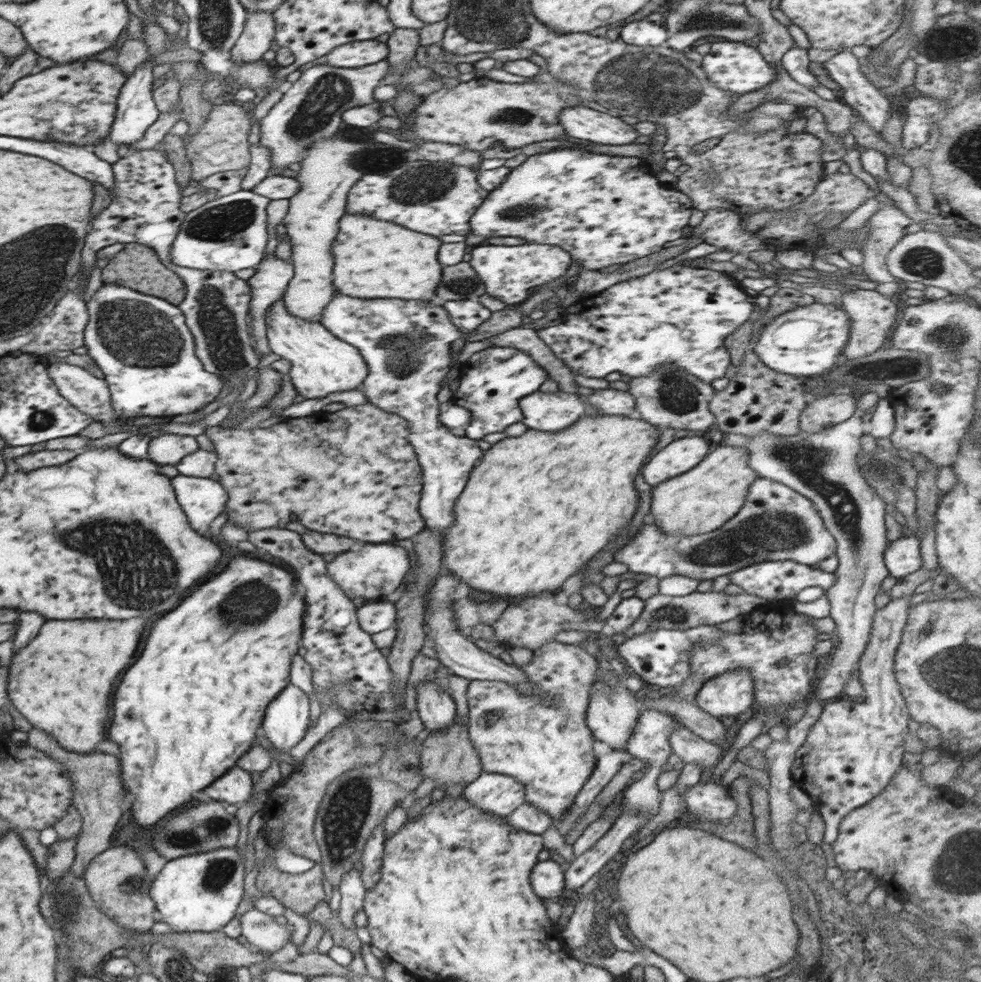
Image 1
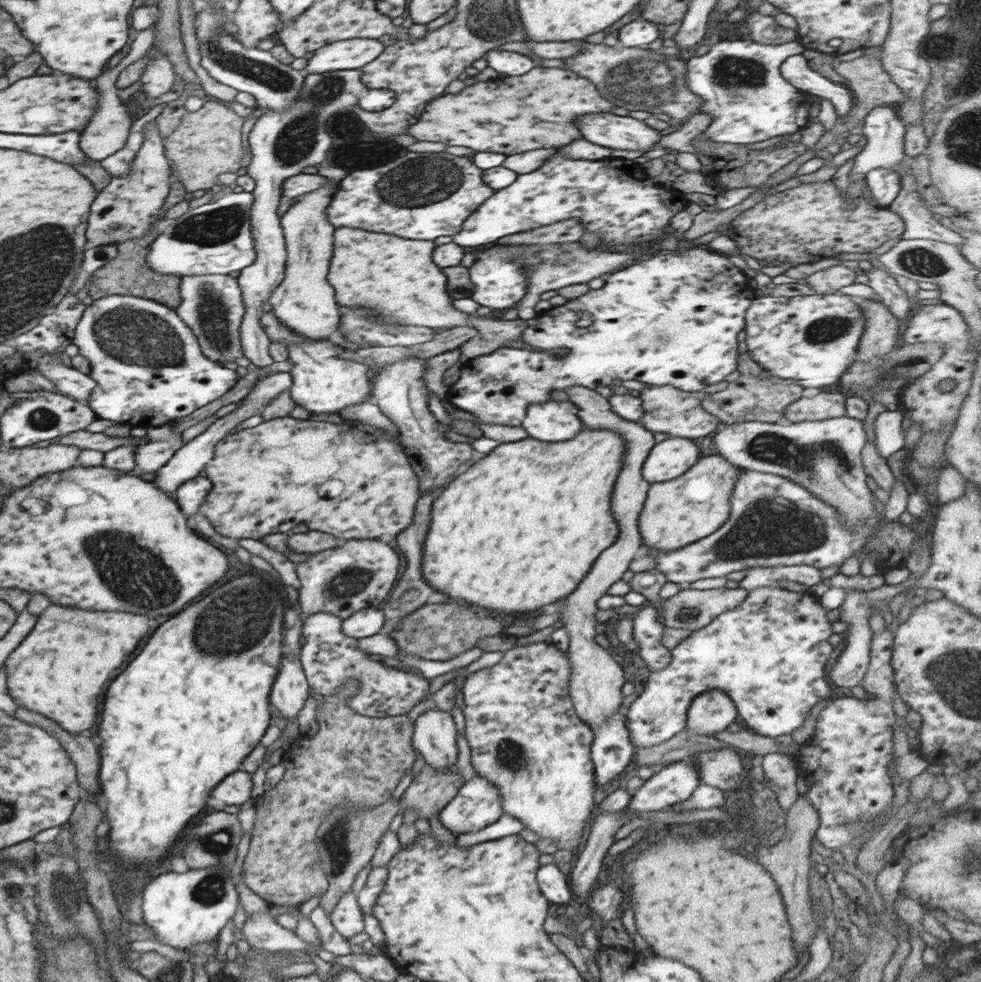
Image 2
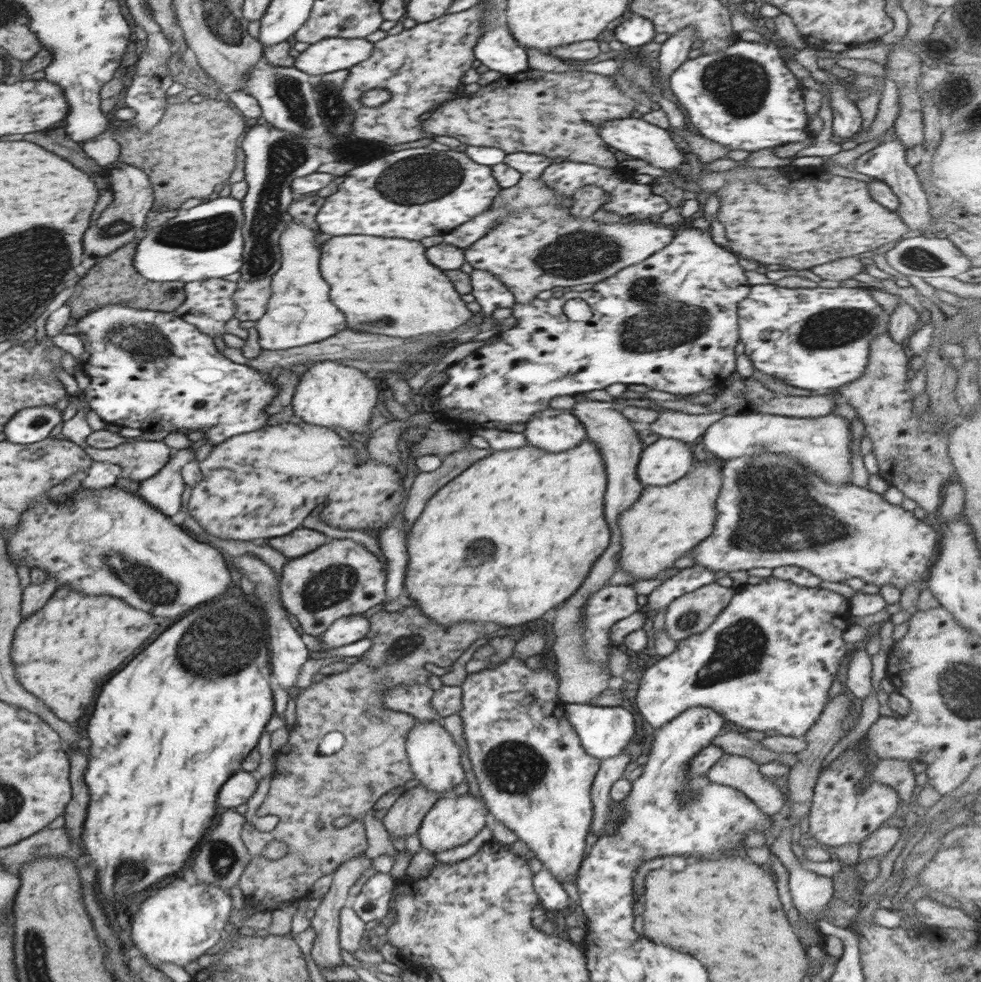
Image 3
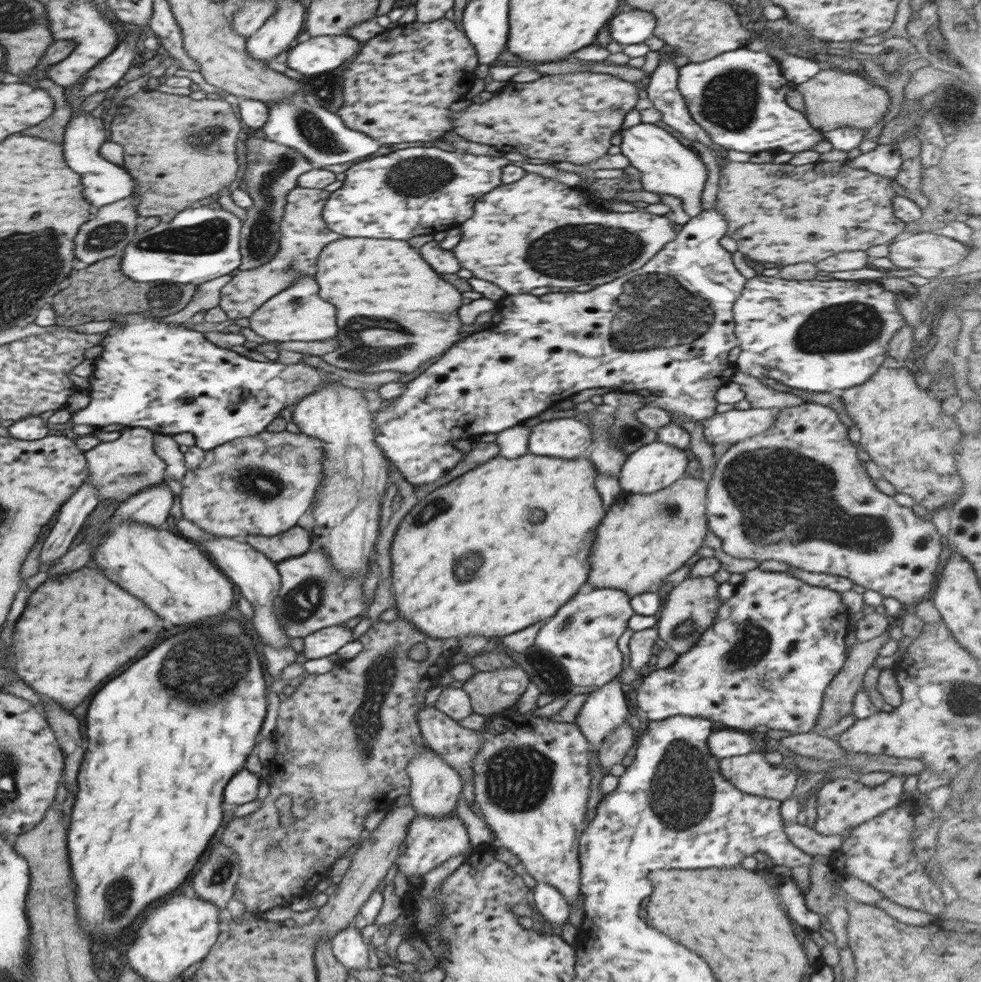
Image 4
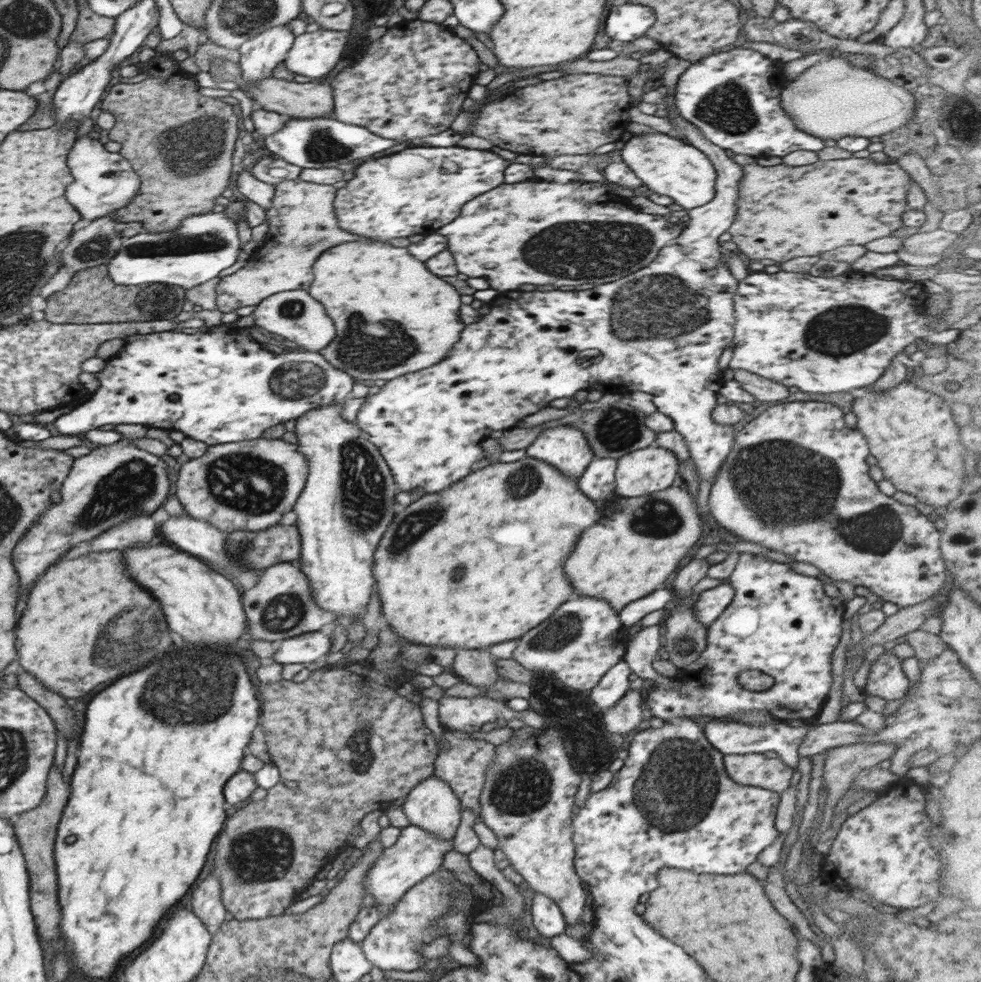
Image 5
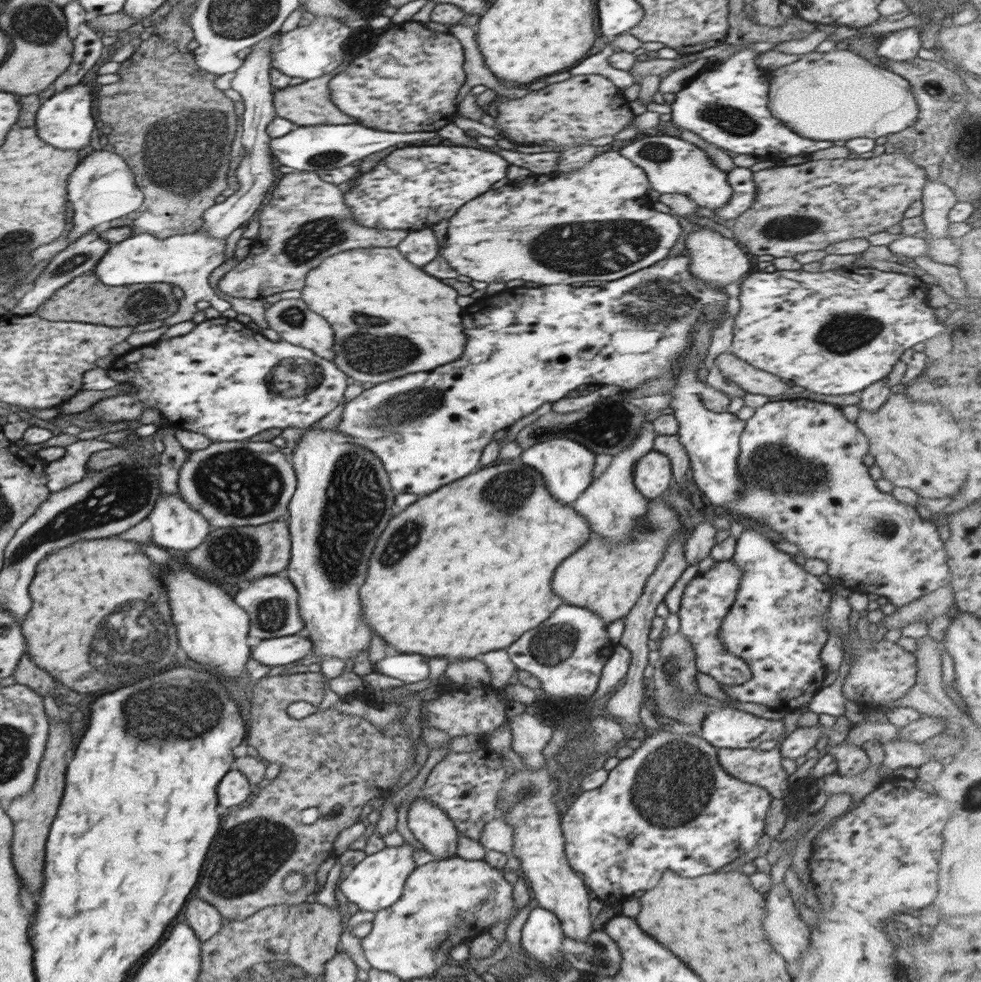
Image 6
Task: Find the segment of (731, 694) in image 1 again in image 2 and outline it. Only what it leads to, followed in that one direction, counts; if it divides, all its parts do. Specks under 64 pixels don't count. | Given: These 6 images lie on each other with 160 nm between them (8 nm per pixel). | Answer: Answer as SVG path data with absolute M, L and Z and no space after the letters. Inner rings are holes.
M710 690L692 700L687 709L684 731L710 737L728 729L732 722L739 721L738 716L730 696L722 694L720 690Z

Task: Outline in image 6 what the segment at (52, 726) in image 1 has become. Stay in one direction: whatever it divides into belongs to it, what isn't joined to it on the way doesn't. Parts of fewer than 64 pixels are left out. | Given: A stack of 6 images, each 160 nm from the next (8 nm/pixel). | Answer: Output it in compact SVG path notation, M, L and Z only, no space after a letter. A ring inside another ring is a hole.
M126 537L125 540L82 540L74 542L74 546L56 550L56 554L52 552L36 568L36 576L32 580L34 584L30 586L30 598L34 594L34 608L26 614L21 624L22 634L26 638L27 654L32 663L44 668L55 681L65 685L66 690L79 694L102 694L102 690L118 690L118 686L126 686L126 682L134 682L134 678L142 678L142 674L172 668L178 650L177 633L171 619L167 589L160 575L162 568L138 546L141 548L140 543L128 542Z

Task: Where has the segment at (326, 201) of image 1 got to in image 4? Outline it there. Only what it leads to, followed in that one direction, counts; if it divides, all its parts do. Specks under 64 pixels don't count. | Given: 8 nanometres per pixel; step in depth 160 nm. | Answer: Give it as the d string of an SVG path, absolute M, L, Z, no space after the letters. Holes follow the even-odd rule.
M298 273L297 277L282 292L267 300L250 317L250 327L267 342L312 342L336 336L336 308L320 298L318 284L312 276Z

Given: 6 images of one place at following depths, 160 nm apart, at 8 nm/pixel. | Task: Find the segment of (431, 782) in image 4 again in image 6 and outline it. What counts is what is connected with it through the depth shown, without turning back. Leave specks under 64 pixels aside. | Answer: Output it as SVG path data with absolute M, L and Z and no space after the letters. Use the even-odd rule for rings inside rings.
M419 795L408 808L407 822L416 840L434 856L449 859L456 854L460 834L442 808Z

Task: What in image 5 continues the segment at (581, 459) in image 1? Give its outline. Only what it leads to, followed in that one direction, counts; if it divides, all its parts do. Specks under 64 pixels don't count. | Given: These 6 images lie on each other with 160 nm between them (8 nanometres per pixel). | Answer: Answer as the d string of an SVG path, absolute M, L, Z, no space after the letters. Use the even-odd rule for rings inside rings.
M526 456L516 462L485 463L448 488L418 497L406 507L404 512L400 512L394 518L394 522L386 530L384 538L380 540L378 550L374 554L373 577L378 584L378 598L381 601L382 616L404 641L423 644L432 648L446 646L446 648L456 649L483 649L507 640L519 639L530 628L541 625L563 602L573 597L575 588L571 582L568 582L569 578L565 576L564 562L574 552L574 546L579 541L581 534L589 526L596 524L600 517L600 509L591 498L588 498L579 489L576 479L564 476L554 466L548 466L547 462ZM520 478L526 480L526 488L532 488L532 490L524 492L522 490L524 482L520 482Z

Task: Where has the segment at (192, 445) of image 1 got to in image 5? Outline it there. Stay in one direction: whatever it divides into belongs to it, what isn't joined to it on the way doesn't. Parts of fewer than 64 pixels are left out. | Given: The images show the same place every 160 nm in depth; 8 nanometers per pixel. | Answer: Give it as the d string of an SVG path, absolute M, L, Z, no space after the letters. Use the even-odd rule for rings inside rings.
M116 424L114 430L122 435L122 440L92 449L86 456L74 460L61 486L62 501L52 502L15 546L13 565L19 574L19 594L78 542L90 540L133 516L150 515L166 502L170 492L166 462L133 443L144 438L148 429L142 424Z

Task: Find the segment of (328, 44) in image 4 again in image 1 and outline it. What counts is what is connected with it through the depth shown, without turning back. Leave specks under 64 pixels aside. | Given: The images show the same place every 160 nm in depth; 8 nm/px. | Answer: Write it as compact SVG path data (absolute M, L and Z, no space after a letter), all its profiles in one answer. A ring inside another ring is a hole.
M361 40L337 46L320 61L337 67L362 67L385 62L389 48L385 42Z

